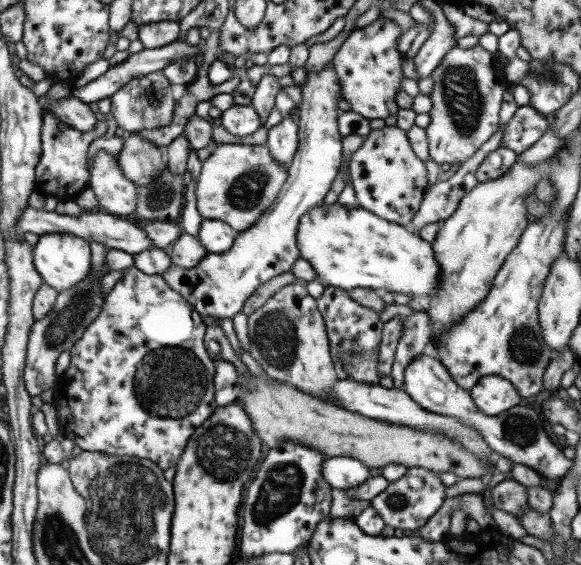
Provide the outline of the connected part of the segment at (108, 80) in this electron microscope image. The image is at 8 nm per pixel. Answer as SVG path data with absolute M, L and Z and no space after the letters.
M177 39L174 42L165 44L165 46L160 46L160 48L143 49L136 54L129 54L123 62L110 66L104 74L95 78L95 80L91 80L91 82L87 82L82 88L72 87L69 97L78 98L83 104L93 106L98 100L101 100L101 98L111 97L119 88L123 87L132 79L143 77L156 71L160 72L163 68L166 68L171 61L175 61L175 59L193 57L199 60L202 50L203 47L201 47L200 44L188 45L187 42Z

